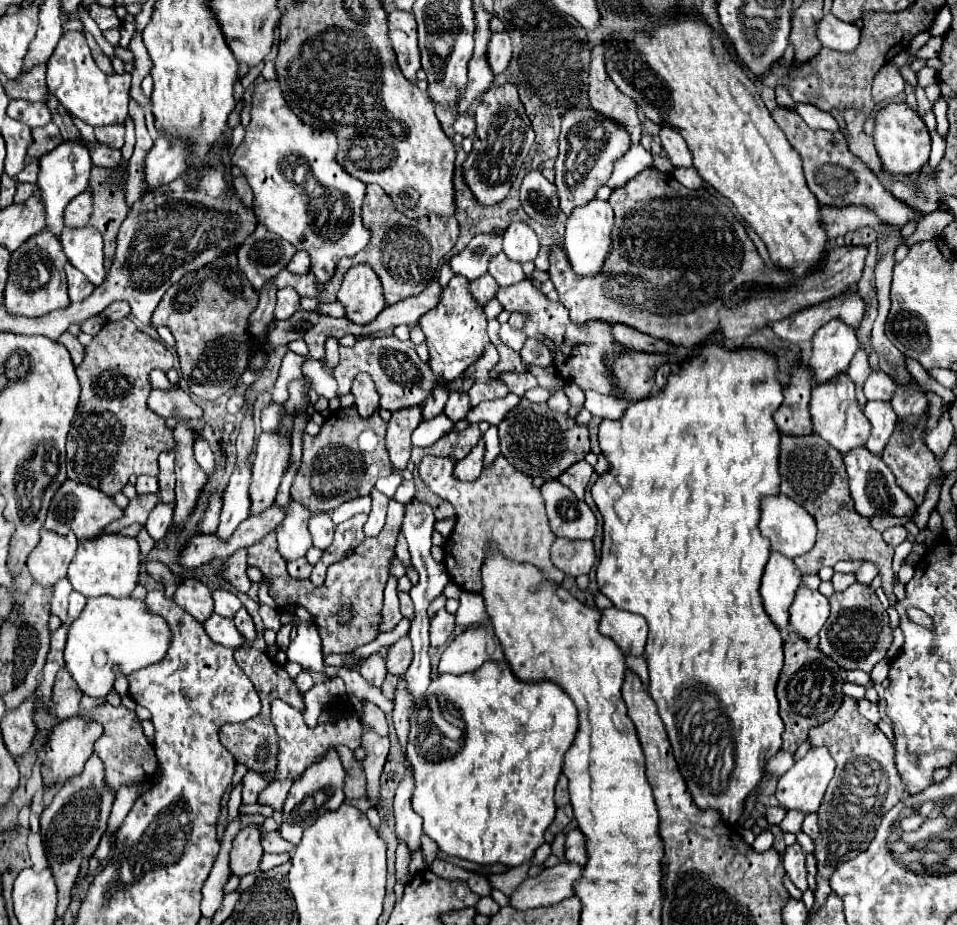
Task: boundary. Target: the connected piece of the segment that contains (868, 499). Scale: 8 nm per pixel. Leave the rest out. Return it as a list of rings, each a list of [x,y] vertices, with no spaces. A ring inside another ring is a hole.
[[[856,449],[854,453],[850,453],[850,457],[844,457],[846,463],[846,473],[850,479],[850,497],[854,501],[854,509],[858,515],[866,517],[866,519],[874,519],[874,517],[906,517],[906,519],[914,519],[916,517],[916,505],[912,501],[910,495],[906,495],[894,475],[890,473],[890,469],[886,467],[886,463],[880,457],[874,457],[868,449]]]

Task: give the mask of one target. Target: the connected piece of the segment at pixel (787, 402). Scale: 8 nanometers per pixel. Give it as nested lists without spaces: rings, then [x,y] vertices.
[[[794,369],[790,387],[784,389],[784,403],[776,411],[776,425],[780,433],[792,437],[806,437],[812,433],[810,425],[810,371],[808,369]]]

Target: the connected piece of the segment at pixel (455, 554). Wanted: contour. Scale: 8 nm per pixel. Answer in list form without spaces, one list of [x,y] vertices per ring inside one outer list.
[[[426,455],[418,465],[420,477],[430,485],[430,489],[442,499],[450,501],[456,509],[456,527],[444,551],[444,565],[452,581],[464,591],[480,593],[480,563],[484,557],[484,543],[494,539],[498,541],[498,547],[502,549],[502,553],[506,553],[506,557],[538,565],[542,571],[546,571],[546,577],[550,581],[560,583],[564,579],[564,573],[550,559],[550,547],[556,537],[548,527],[544,497],[532,483],[532,477],[512,467],[504,455],[498,455],[490,465],[482,469],[478,479],[460,481],[454,475],[456,463],[458,461],[454,457]]]

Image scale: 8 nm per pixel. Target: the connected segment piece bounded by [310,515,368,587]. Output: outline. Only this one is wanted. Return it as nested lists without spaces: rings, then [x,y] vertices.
[[[354,515],[352,519],[340,523],[334,531],[334,543],[330,545],[330,549],[326,549],[320,557],[320,561],[314,565],[310,581],[318,587],[324,585],[324,577],[326,577],[326,569],[332,563],[338,563],[342,559],[346,559],[346,553],[354,547],[358,547],[366,535],[364,535],[364,523],[366,523],[368,515]]]

